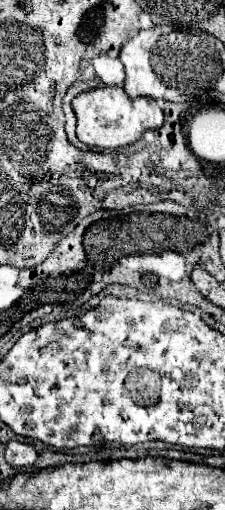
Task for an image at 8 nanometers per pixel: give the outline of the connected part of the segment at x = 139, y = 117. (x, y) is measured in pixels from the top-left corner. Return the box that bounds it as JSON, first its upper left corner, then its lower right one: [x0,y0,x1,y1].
[72,86,164,148]

